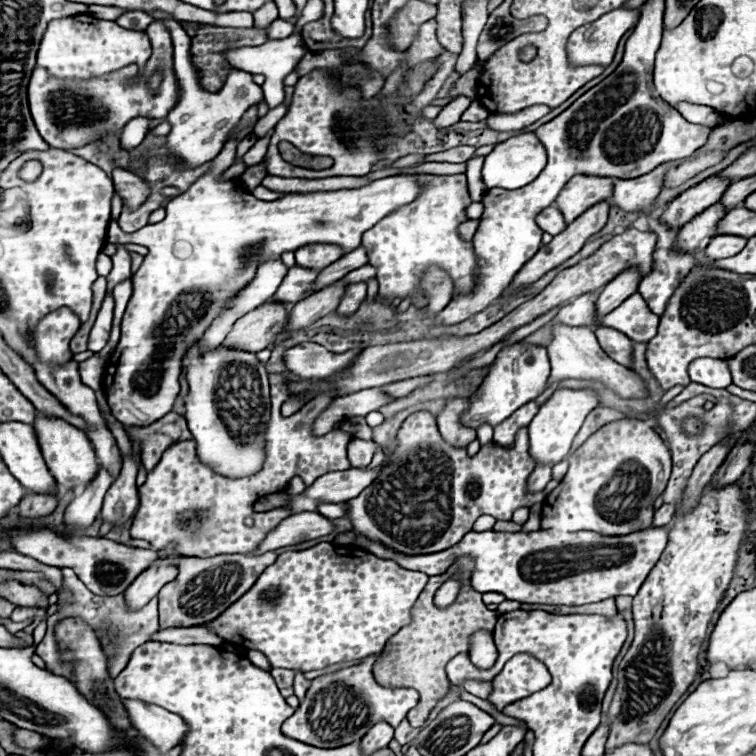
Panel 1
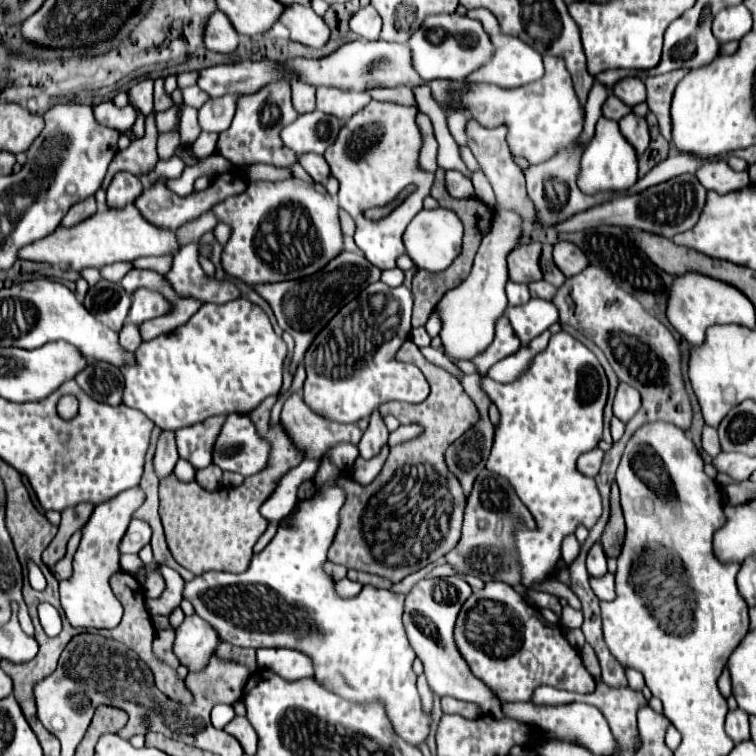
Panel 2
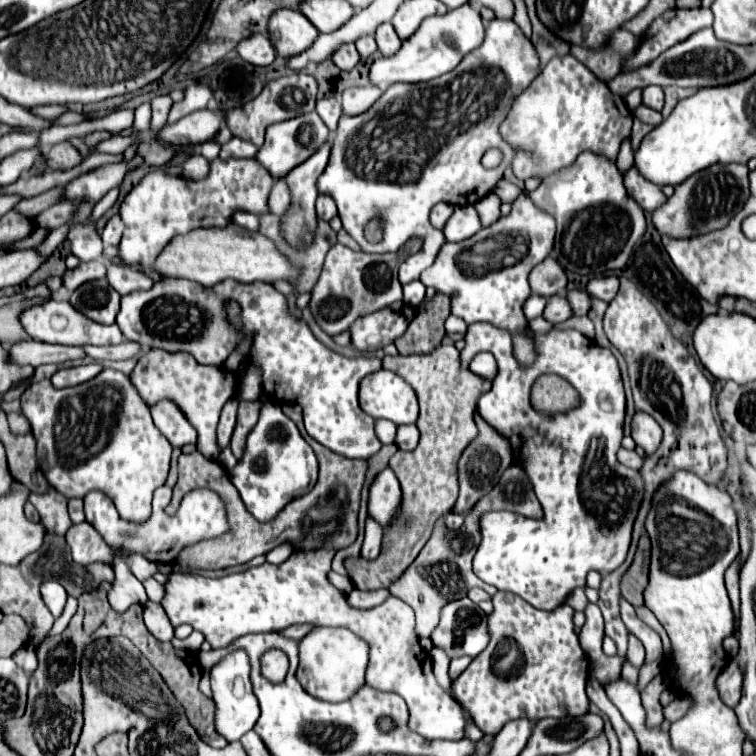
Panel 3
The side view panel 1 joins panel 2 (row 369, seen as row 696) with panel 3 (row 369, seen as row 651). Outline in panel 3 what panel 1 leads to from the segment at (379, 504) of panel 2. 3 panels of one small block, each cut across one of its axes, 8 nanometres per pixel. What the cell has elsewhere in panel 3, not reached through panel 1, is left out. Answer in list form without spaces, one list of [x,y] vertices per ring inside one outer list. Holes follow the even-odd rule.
[[[440,344],[430,354],[384,356],[382,364],[386,370],[392,370],[404,378],[404,382],[408,382],[418,396],[420,416],[416,426],[420,430],[420,444],[412,452],[398,450],[390,460],[390,468],[402,484],[404,514],[400,514],[400,518],[396,518],[396,522],[384,534],[382,554],[372,562],[356,562],[350,566],[354,568],[354,586],[358,584],[358,590],[366,592],[390,588],[390,584],[406,572],[406,568],[424,548],[434,522],[456,504],[458,460],[462,452],[472,444],[472,438],[478,436],[478,428],[474,424],[476,402],[484,392],[492,388],[492,380],[480,378],[462,366],[460,352],[454,344]]]

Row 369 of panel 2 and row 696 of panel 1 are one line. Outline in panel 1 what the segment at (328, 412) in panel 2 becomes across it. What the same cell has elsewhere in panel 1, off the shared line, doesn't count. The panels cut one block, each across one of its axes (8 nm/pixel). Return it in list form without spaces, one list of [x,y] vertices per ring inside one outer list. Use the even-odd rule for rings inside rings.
[[[368,656],[356,666],[314,678],[298,710],[282,724],[282,732],[310,746],[338,748],[362,740],[364,734],[380,720],[396,728],[406,718],[406,714],[416,706],[418,692],[408,688],[390,690],[376,684],[372,676],[372,664],[376,662],[376,658],[378,656]]]

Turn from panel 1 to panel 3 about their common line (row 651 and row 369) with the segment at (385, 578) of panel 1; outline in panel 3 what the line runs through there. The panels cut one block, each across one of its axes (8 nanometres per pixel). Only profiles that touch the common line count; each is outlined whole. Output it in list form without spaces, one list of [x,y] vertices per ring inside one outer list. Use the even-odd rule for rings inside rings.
[[[168,278],[168,282],[156,282],[152,290],[146,292],[132,292],[122,296],[120,310],[116,316],[116,324],[120,326],[126,340],[138,342],[142,350],[166,350],[170,354],[188,352],[196,358],[198,364],[212,364],[220,366],[242,340],[252,338],[252,346],[248,352],[248,362],[262,372],[262,386],[264,396],[272,402],[282,404],[298,404],[304,410],[304,426],[308,434],[334,454],[344,458],[364,458],[368,460],[374,456],[382,442],[374,432],[374,420],[360,408],[358,404],[358,390],[364,376],[382,370],[382,360],[378,356],[364,356],[364,358],[346,358],[330,348],[326,348],[308,328],[306,320],[294,316],[288,308],[288,300],[280,294],[272,284],[264,282],[220,282],[220,286],[204,288],[192,280],[182,278]],[[234,300],[240,306],[240,328],[236,328],[228,320],[226,304]]]

